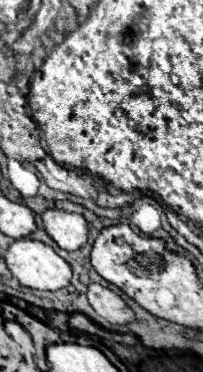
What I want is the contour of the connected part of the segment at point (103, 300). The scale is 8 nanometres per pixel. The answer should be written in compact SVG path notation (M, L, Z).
M89 284L85 296L93 310L111 324L129 324L133 320L133 310L109 288L101 284Z

